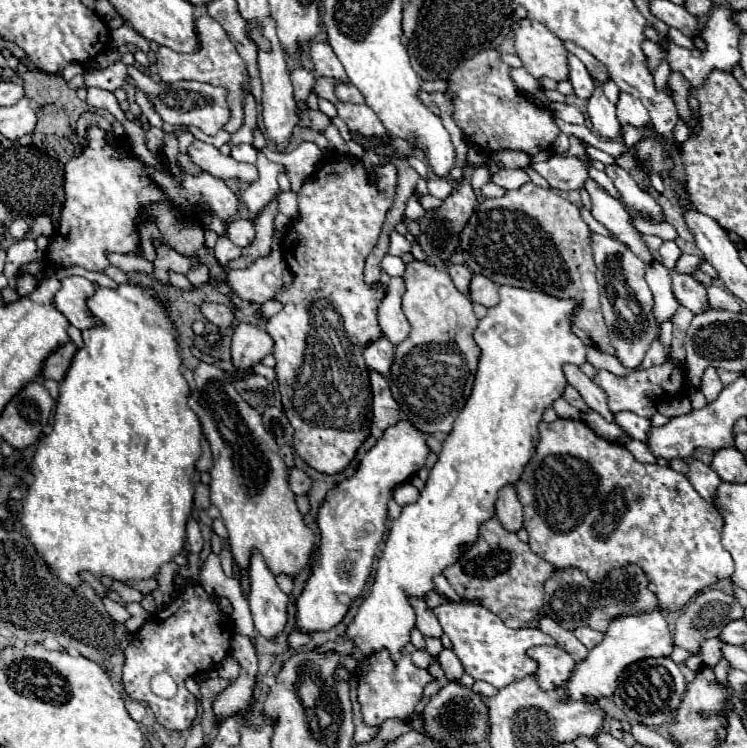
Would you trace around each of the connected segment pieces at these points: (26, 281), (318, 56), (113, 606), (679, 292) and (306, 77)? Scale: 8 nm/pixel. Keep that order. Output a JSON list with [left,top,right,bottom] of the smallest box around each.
[[16,276,38,298],[310,42,348,82],[104,598,130,622],[672,272,708,314],[290,68,314,108]]

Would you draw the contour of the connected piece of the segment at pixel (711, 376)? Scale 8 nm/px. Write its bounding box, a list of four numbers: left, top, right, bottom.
[688,368,722,404]

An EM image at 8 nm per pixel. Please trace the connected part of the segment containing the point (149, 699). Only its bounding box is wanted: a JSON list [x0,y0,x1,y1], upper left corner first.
[122,574,232,730]

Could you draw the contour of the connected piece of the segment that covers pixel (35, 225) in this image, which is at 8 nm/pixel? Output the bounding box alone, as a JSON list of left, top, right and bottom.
[30,214,54,238]

